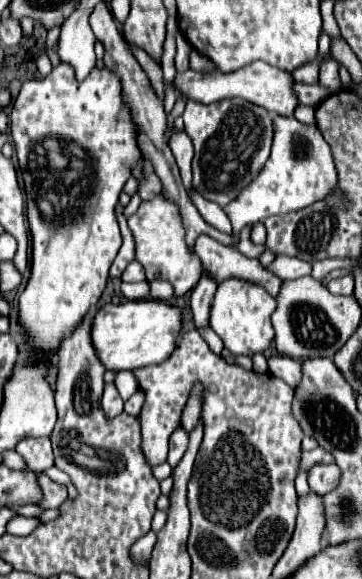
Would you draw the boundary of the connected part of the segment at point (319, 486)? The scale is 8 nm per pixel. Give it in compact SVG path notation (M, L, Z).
M315 465L309 471L309 487L317 495L331 493L341 481L341 469L337 465Z

